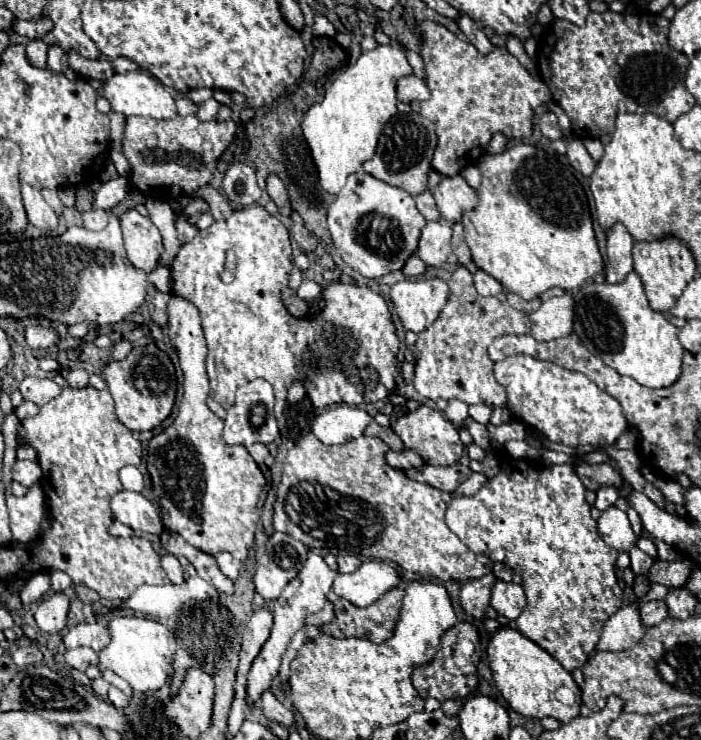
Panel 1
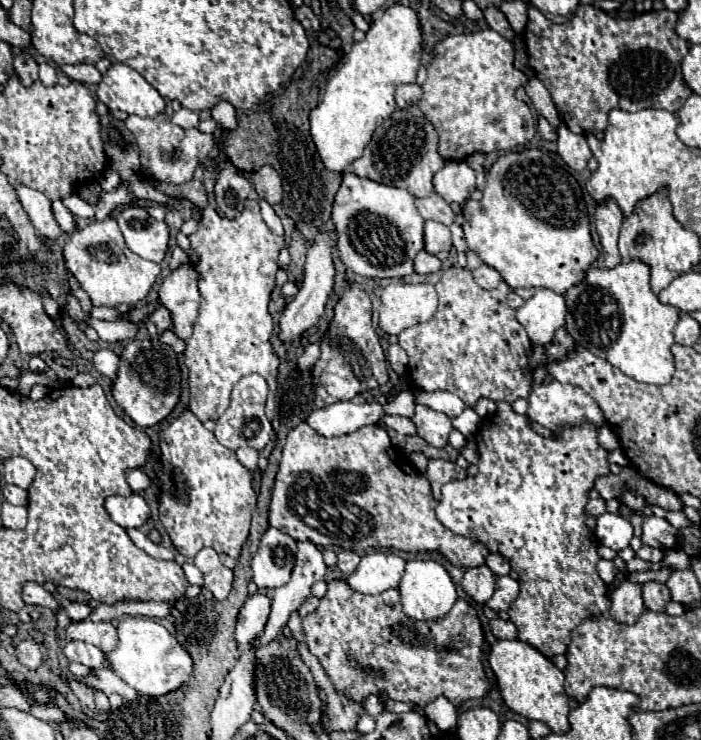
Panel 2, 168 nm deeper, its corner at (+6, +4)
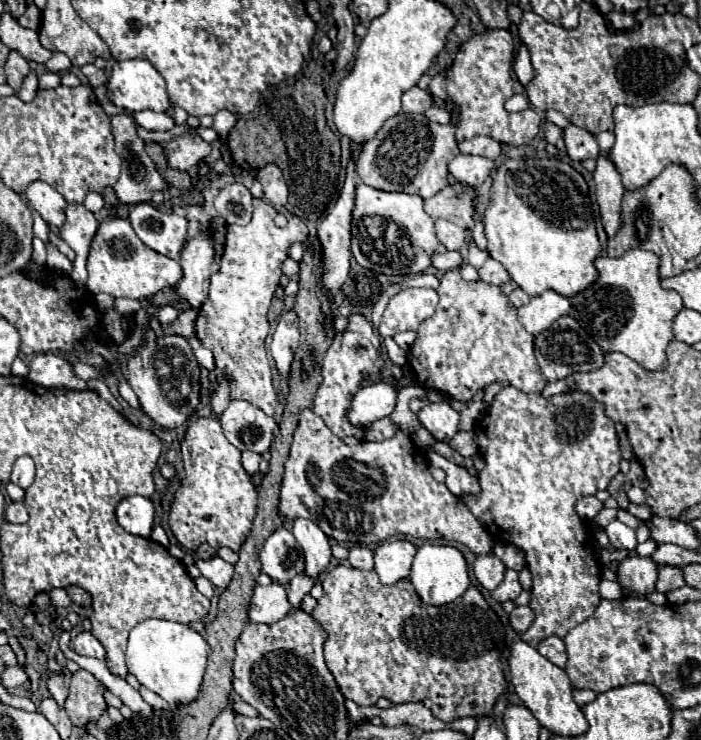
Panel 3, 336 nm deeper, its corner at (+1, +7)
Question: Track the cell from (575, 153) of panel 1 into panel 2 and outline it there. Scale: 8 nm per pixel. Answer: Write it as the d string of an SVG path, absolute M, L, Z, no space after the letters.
M564 124L558 128L558 154L572 170L586 170L586 164L592 156L586 138L582 134L570 132Z

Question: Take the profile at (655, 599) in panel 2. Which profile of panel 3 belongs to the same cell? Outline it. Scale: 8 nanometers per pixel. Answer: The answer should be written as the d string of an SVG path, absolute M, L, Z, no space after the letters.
M661 565L659 567L659 579L657 579L657 591L667 593L673 591L677 587L683 587L685 579L683 579L683 571L679 567L673 565Z

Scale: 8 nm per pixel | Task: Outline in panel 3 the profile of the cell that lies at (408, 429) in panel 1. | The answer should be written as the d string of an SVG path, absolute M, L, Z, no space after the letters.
M429 403L417 417L437 441L449 441L459 431L459 413L449 403Z

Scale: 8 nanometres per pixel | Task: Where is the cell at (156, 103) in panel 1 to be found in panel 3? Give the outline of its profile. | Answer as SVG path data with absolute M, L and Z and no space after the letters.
M145 59L115 61L107 85L107 95L117 107L129 111L167 111L171 107L165 79Z

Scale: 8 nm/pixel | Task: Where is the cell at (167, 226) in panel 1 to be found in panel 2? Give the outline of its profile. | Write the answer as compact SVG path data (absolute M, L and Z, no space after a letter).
M114 218L94 222L92 228L80 228L70 232L64 244L64 266L68 274L74 276L82 290L90 296L94 308L114 308L118 304L134 306L148 296L152 284L160 274L160 266L156 262L138 258L128 250Z

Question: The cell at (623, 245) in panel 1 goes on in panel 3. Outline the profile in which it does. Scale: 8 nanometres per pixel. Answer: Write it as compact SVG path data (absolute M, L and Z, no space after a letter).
M605 153L597 157L593 179L595 179L595 189L597 189L595 195L601 209L605 232L609 237L613 237L621 227L619 217L621 217L621 199L623 199L625 187L621 183L621 175L617 167L611 163L611 159L607 159Z

